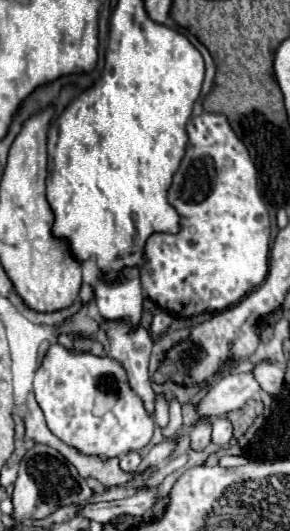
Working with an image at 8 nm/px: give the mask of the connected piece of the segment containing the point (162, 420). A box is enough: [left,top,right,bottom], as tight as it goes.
[156,395,168,429]

